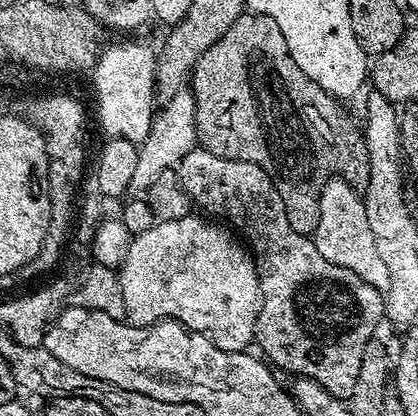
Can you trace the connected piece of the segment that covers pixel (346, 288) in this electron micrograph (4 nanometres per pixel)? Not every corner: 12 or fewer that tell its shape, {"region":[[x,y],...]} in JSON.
{"region":[[196,146],[192,205],[255,261],[254,338],[350,400],[384,293],[297,234],[269,174]]}

